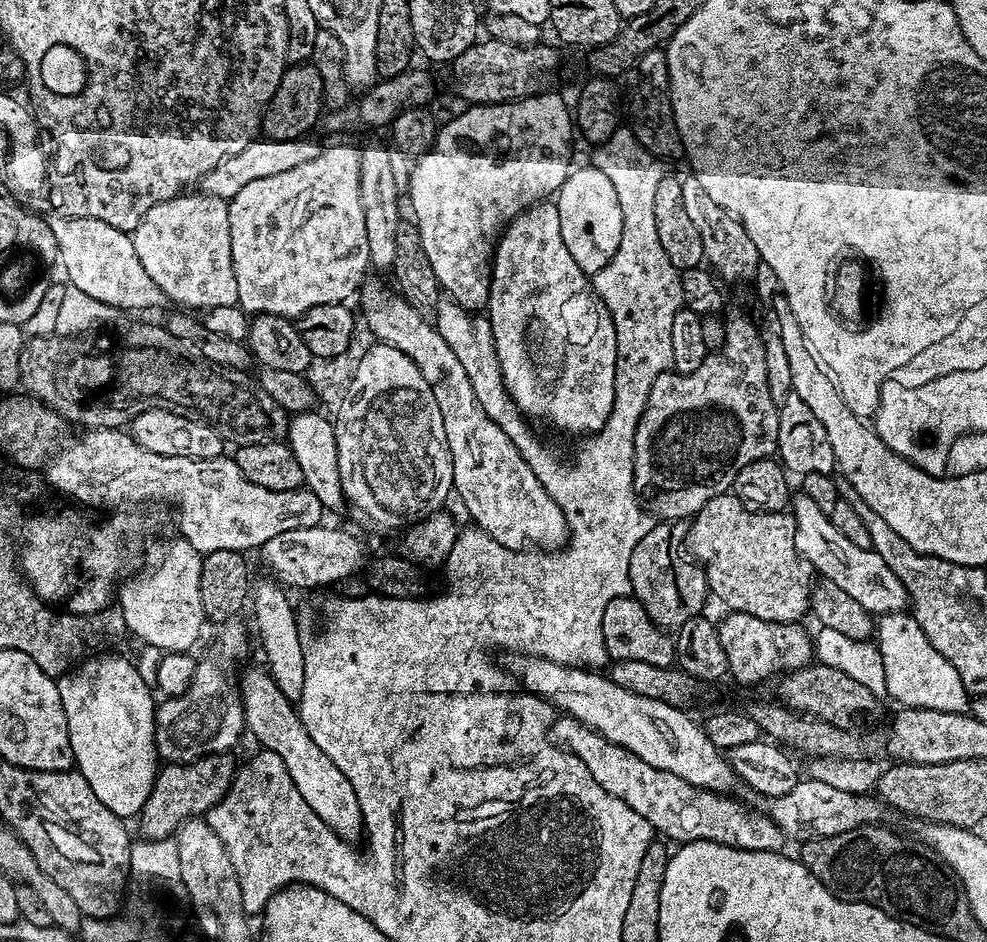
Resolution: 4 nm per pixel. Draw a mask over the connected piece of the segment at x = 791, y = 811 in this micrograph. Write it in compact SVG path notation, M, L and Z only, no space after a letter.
M801 779L790 791L781 796L771 797L767 801L766 811L770 819L777 824L789 841L803 842L816 836L833 836L846 830L854 830L866 824L877 823L881 818L882 804L875 795L855 796L835 786L826 786L826 782Z

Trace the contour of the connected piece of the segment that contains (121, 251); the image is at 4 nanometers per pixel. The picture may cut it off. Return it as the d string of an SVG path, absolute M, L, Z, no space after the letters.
M52 214L47 217L47 221L50 230L54 230L56 251L63 265L66 266L67 283L71 287L82 290L82 294L90 294L90 298L98 302L106 302L118 310L124 311L125 308L130 314L137 314L147 307L163 309L169 303L168 296L160 289L158 282L154 282L154 278L150 278L146 270L142 270L138 262L138 250L134 250L134 242L129 233L90 217L62 217Z

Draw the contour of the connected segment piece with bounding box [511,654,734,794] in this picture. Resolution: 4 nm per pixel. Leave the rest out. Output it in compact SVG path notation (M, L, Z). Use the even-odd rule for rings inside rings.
M520 654L513 660L516 661L512 664L511 675L517 681L520 679L527 691L535 692L548 701L553 709L563 710L580 724L595 728L598 734L610 742L642 758L642 762L650 762L650 766L658 770L678 774L678 778L690 782L696 788L706 788L721 794L733 791L734 773L725 753L716 748L714 742L710 742L703 727L699 723L695 724L684 713L687 711L683 707L646 698L642 694L630 694L630 690L622 690L622 686L596 670L570 668L567 664L544 660L540 656Z

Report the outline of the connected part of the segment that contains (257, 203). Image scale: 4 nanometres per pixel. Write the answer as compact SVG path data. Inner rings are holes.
M336 144L333 148L325 147L318 154L318 158L310 158L310 162L302 162L300 166L294 166L294 170L286 170L282 174L274 174L274 178L258 178L258 182L250 182L250 186L242 186L242 190L238 190L238 194L234 194L234 198L228 201L228 213L230 214L230 254L234 262L234 278L238 281L238 298L239 305L249 314L272 314L274 316L287 316L289 318L298 318L306 310L310 310L314 306L326 306L327 304L343 304L351 301L357 295L358 289L365 279L364 271L369 271L370 265L368 261L367 240L365 219L362 212L362 197L359 194L359 160L357 149L352 149L348 144Z

